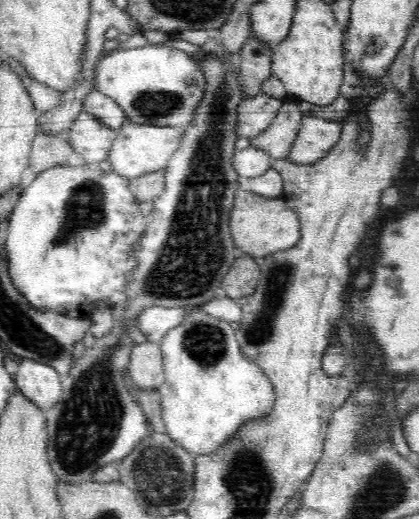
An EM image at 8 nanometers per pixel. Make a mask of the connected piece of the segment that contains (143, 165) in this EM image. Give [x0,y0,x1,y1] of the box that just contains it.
[108,121,183,181]

